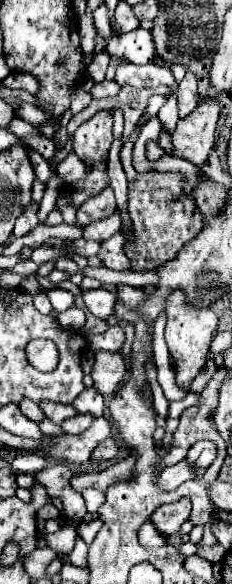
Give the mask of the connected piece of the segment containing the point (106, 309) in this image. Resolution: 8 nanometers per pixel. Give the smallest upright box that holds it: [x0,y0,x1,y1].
[82,288,114,320]

